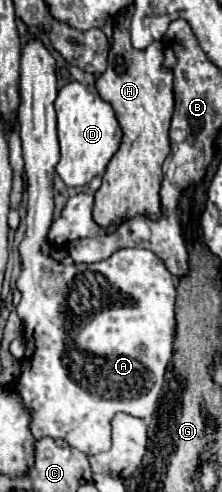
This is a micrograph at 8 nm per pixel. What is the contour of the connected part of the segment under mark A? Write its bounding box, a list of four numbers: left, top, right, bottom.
[16,28,176,456]

